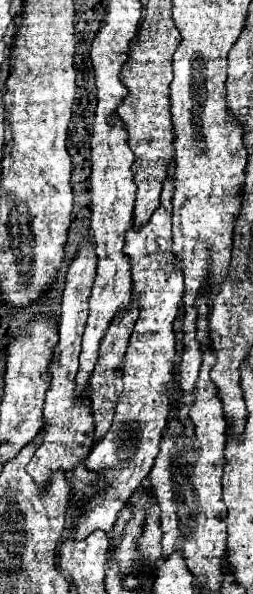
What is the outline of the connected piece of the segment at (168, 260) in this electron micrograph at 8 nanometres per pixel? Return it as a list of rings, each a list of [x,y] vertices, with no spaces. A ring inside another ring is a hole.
[[[167,177],[161,191],[161,205],[155,209],[145,225],[127,227],[125,231],[125,253],[131,257],[133,293],[139,293],[139,319],[131,333],[129,347],[125,353],[123,367],[123,395],[119,397],[115,419],[101,443],[93,447],[85,459],[89,471],[103,473],[109,481],[105,495],[99,495],[87,503],[87,511],[77,523],[75,539],[85,539],[89,533],[103,529],[111,531],[117,513],[131,497],[131,493],[143,485],[153,461],[159,453],[159,441],[167,425],[169,397],[165,387],[173,379],[173,357],[175,357],[175,335],[173,319],[183,299],[183,271],[181,263],[171,251],[171,199],[175,181]]]

